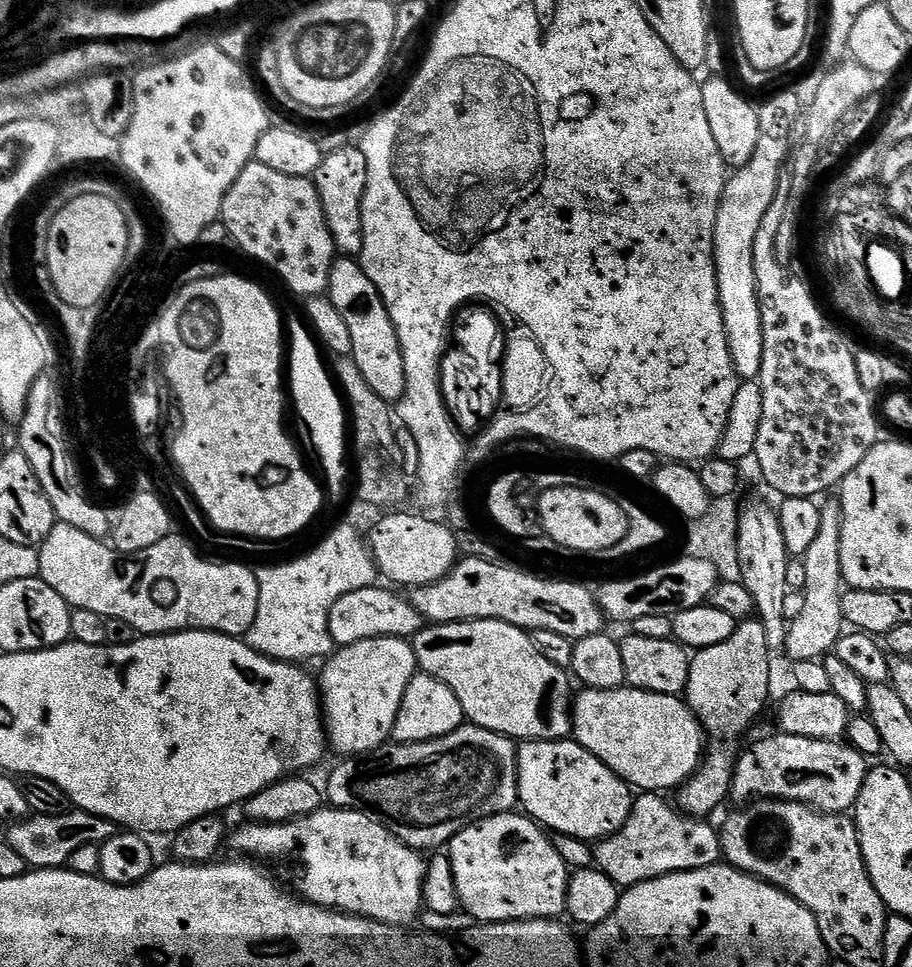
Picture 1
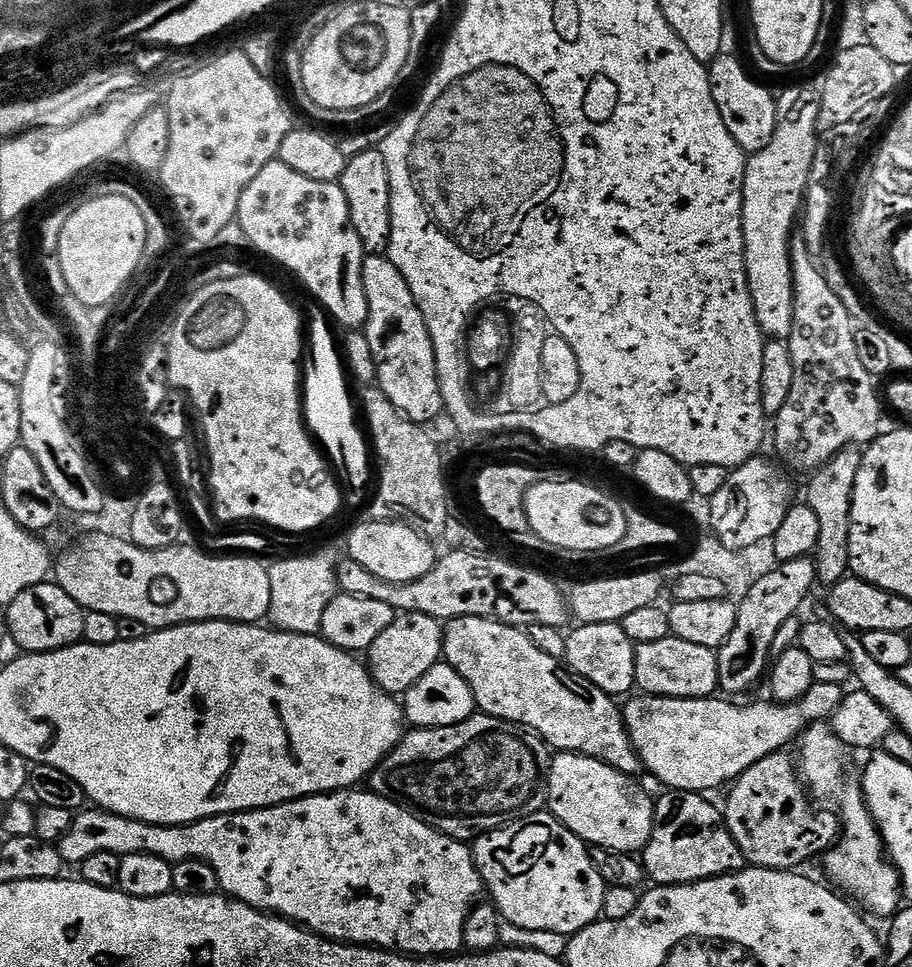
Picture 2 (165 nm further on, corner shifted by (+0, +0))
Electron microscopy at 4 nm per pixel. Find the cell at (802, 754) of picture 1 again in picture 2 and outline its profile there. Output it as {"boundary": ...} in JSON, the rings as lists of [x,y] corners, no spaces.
{"boundary":[[[787,751],[775,752],[762,762],[754,762],[727,789],[728,801],[722,804],[730,834],[753,868],[783,872],[803,869],[807,860],[827,853],[831,849],[828,847],[842,836],[841,817],[832,810],[816,812],[817,805],[810,799],[793,757],[791,760],[788,755]]]}

